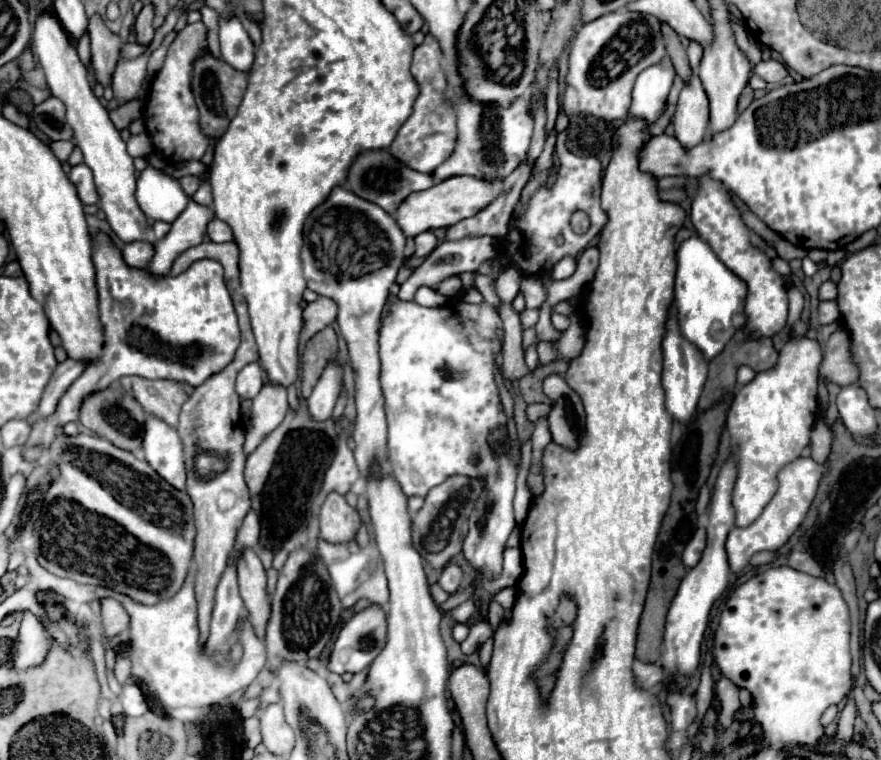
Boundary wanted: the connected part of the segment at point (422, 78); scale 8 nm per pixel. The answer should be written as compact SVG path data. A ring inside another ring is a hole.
M428 34L426 40L420 46L416 46L412 68L410 68L414 80L420 86L420 96L416 98L412 116L402 124L398 136L388 148L388 152L396 160L410 166L412 170L426 172L426 174L432 174L434 168L452 154L456 144L456 116L452 110L452 102L446 96L446 74L442 70L440 60L442 60L442 52L438 48L438 42L434 40L432 34ZM444 96L446 96L446 106L444 106Z

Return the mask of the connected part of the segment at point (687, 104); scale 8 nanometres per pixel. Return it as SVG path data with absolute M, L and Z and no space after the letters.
M692 74L680 92L676 112L672 118L676 138L682 146L692 148L710 130L710 112L708 112L708 96L702 88L702 82L696 74Z

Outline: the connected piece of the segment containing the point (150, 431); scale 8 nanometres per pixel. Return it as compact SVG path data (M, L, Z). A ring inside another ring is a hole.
M150 416L146 420L146 434L144 434L144 452L146 462L174 488L186 488L186 468L184 468L184 454L182 442L178 434L160 418Z

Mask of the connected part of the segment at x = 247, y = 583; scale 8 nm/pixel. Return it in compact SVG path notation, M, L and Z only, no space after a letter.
M250 548L250 552L242 552L242 560L238 560L238 584L244 606L250 614L250 622L254 626L256 636L264 636L266 624L270 620L270 596L266 590L266 570Z

